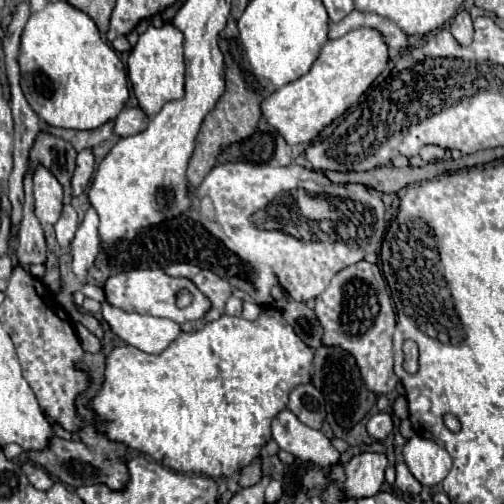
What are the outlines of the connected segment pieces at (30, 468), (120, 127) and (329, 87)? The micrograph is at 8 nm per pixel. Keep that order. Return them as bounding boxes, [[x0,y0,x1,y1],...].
[[22,462,54,490],[114,108,146,138],[262,28,388,146]]

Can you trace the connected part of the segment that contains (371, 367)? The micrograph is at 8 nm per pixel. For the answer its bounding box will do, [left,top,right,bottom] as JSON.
[314,262,398,394]

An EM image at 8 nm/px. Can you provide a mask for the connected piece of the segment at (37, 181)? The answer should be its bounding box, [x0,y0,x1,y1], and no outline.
[32,164,62,224]

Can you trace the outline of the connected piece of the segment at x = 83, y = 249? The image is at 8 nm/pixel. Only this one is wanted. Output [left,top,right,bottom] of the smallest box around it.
[70,206,100,280]

